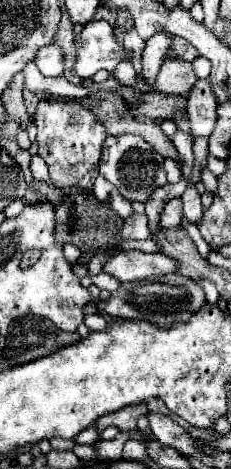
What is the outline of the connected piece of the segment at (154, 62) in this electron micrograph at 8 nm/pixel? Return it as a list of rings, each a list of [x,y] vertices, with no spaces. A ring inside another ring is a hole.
[[[156,31],[150,39],[144,41],[144,49],[142,49],[142,79],[150,85],[156,83],[158,71],[162,67],[162,61],[172,45],[174,35],[166,33],[166,31]]]

